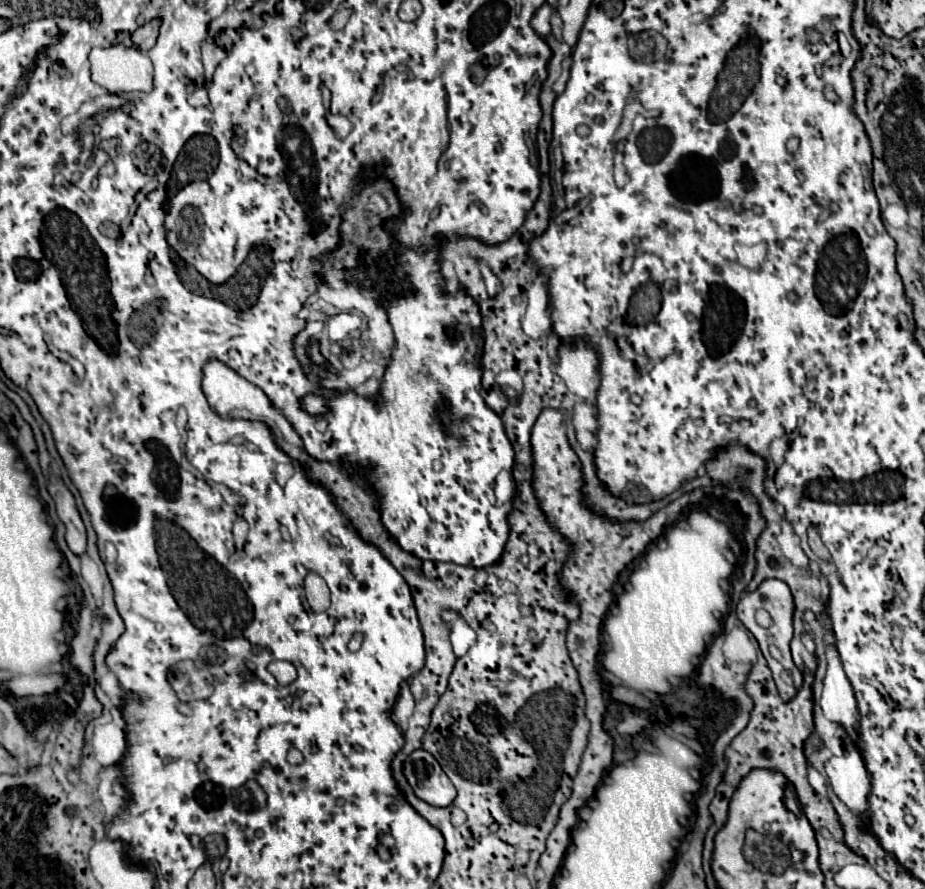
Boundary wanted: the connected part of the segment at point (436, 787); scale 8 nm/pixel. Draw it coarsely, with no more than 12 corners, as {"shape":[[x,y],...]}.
{"shape":[[422,748],[408,756],[404,776],[416,796],[444,808],[456,788]]}

